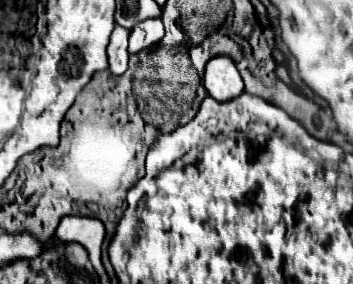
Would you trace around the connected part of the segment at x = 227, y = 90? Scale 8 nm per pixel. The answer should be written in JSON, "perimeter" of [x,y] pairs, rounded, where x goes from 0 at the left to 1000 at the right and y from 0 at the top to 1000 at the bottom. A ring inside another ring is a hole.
{"perimeter":[[[609,197],[581,232],[575,303],[615,359],[660,352],[688,324],[688,282],[649,197]]]}

